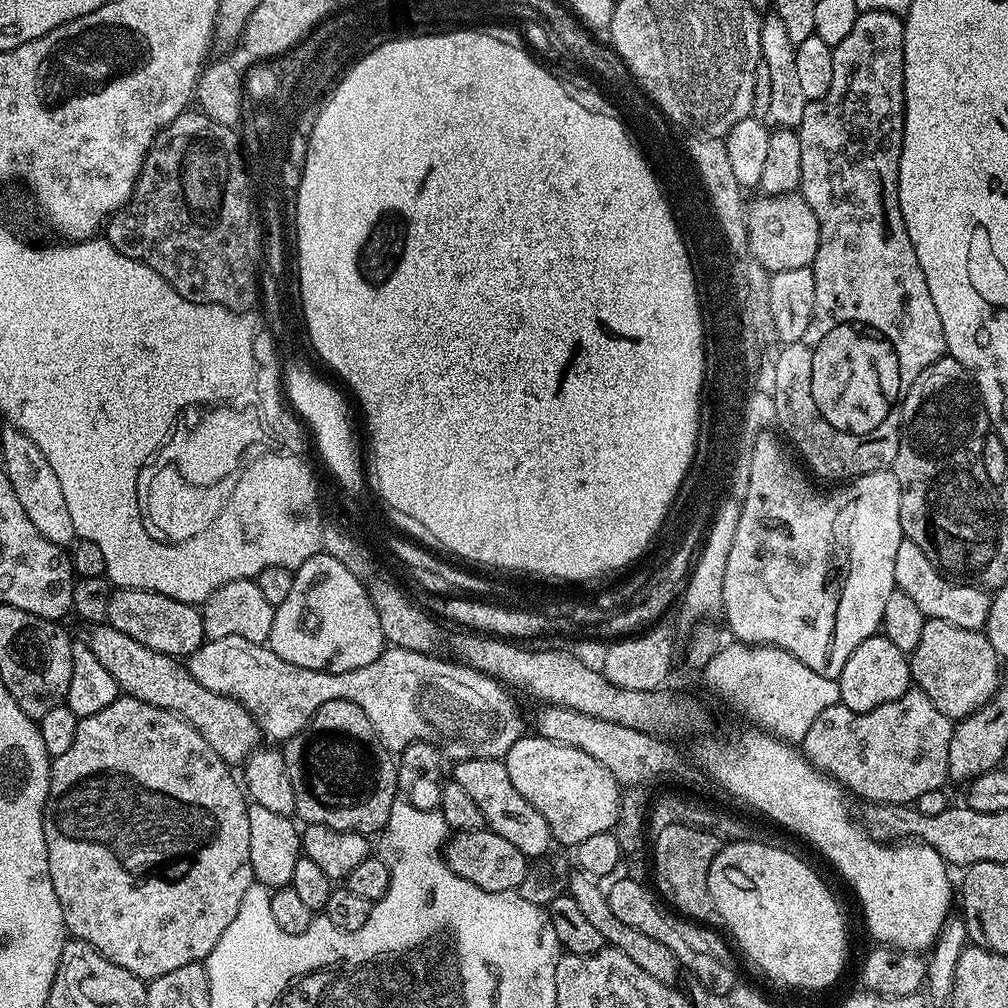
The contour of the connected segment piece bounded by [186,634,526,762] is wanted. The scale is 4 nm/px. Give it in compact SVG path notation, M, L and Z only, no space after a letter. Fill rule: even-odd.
M230 634L230 638L205 639L200 649L193 656L187 657L186 667L192 677L202 686L206 686L206 690L214 690L214 694L237 700L256 719L261 733L267 739L269 736L272 739L269 741L272 742L287 742L307 727L318 706L326 706L326 702L346 698L346 702L362 706L382 743L393 754L403 752L411 744L423 742L435 744L452 762L470 758L503 758L510 746L514 746L514 742L518 742L526 732L524 720L520 717L520 708L512 701L512 692L491 675L485 675L460 662L451 664L448 660L439 660L438 657L439 655L427 652L388 646L377 660L370 662L370 666L345 672L323 672L306 670L306 666L294 666L294 662L278 658L272 648L246 642L246 638L238 638L238 634Z

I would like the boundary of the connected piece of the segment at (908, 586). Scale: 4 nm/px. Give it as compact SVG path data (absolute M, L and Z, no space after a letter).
M909 540L898 542L894 557L894 582L896 591L910 597L927 619L950 622L950 626L962 626L962 630L979 632L990 614L992 596L985 589L945 576L930 562L930 558L926 558L926 554L922 554L922 549Z

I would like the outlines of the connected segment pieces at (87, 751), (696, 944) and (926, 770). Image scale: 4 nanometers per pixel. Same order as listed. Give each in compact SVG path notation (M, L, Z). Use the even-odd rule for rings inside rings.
M121 695L110 702L106 710L81 716L78 731L74 733L74 742L66 749L66 754L51 761L48 800L44 803L44 837L50 862L50 882L62 906L65 929L75 939L86 942L94 950L101 952L106 959L114 962L114 966L130 970L130 974L145 982L162 974L170 974L170 970L207 961L214 946L218 946L218 938L226 934L226 926L234 922L234 914L238 914L238 906L242 906L246 890L250 890L254 883L250 866L249 801L241 781L237 777L235 780L232 772L233 769L220 758L210 742L206 742L206 738L202 738L202 734L194 730L194 726L165 708Z
M627 878L615 880L611 881L612 885L607 885L606 895L610 902L610 910L614 910L618 922L626 922L626 926L634 926L634 930L642 930L642 934L662 942L662 946L670 946L681 965L687 971L689 968L690 971L696 972L695 979L714 994L726 994L730 989L737 987L736 968L724 961L722 949L712 948L712 936L708 933L711 931L707 927L696 922L685 922L679 915L673 914L661 903L657 893L647 883Z
M910 690L869 712L855 712L841 703L822 710L814 726L806 730L802 751L819 772L832 777L853 797L908 806L922 794L945 787L953 727L953 721L924 692Z

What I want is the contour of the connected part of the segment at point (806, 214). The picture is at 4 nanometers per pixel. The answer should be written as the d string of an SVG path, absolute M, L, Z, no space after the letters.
M799 191L787 192L785 196L757 195L757 200L751 201L747 209L749 230L749 248L754 254L757 265L765 272L781 272L782 270L798 270L799 268L811 268L814 262L814 254L818 254L818 242L820 241L820 227L818 218L814 218L814 210L806 206L806 198L802 198Z

